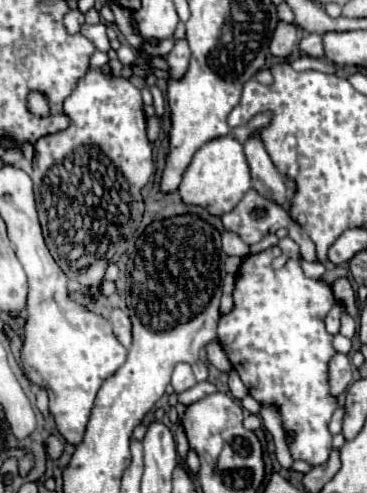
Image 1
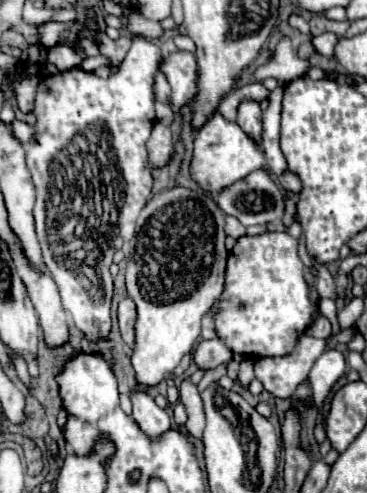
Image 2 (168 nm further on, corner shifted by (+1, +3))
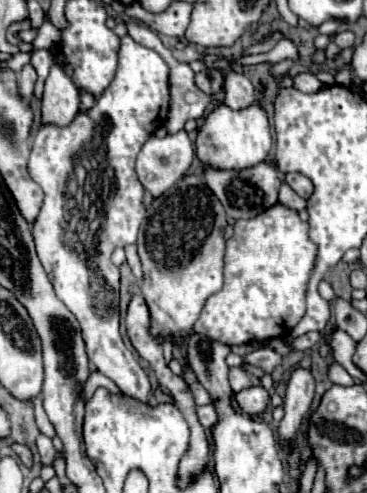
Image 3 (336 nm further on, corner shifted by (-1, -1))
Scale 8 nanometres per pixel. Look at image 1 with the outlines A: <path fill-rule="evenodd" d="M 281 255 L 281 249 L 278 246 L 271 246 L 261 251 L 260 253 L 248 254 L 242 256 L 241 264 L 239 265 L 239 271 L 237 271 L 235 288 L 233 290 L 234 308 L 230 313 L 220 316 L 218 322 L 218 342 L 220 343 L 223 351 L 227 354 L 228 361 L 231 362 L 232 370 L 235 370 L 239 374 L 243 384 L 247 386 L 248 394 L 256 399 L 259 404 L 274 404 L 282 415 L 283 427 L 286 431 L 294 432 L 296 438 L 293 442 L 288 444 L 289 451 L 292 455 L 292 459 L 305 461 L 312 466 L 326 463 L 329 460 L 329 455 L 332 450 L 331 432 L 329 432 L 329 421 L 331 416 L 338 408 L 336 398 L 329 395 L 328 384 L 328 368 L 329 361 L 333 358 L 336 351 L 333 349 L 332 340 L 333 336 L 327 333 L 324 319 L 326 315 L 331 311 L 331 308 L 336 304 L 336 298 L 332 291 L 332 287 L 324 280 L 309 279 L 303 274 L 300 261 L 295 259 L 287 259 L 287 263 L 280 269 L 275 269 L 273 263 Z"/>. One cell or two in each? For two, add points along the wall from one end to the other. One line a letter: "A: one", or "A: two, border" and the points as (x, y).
A: one

